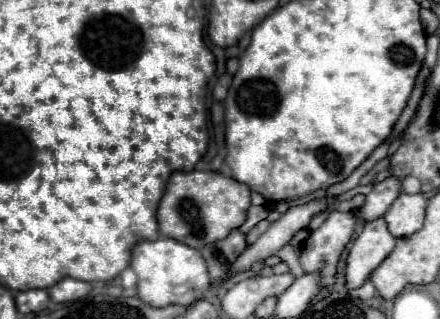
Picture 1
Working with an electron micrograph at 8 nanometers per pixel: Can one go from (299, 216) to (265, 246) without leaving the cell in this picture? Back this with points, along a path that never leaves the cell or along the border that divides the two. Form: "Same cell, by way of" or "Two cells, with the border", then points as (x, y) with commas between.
Same cell, by way of (283, 230)

